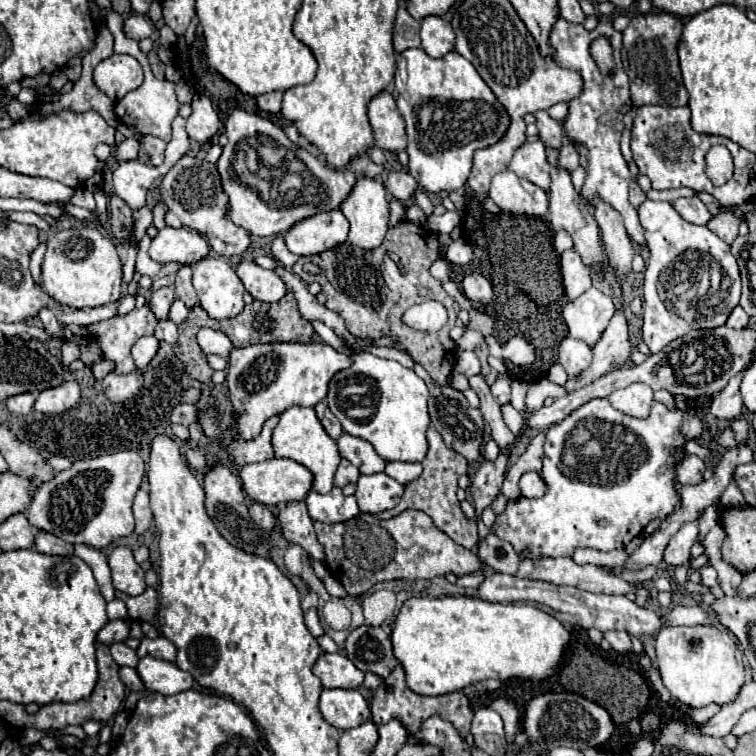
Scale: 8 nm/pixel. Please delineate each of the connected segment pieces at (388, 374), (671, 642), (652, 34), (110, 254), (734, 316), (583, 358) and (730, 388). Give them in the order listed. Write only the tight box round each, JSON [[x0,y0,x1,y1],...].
[[310,320,430,462],[656,626,744,708],[622,12,688,108],[42,226,122,308],[728,306,748,328],[558,336,592,376],[710,372,744,420]]

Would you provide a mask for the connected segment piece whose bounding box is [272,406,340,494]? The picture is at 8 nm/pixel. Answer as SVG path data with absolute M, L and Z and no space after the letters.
M292 406L286 412L282 412L280 422L272 434L272 446L274 446L274 452L278 458L292 458L292 460L304 464L314 474L314 490L316 492L326 494L332 490L332 486L334 486L332 480L334 480L336 468L340 464L340 454L338 454L336 442L322 428L314 408Z

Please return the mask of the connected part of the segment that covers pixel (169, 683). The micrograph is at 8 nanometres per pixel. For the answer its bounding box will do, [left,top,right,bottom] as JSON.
[136,656,194,696]

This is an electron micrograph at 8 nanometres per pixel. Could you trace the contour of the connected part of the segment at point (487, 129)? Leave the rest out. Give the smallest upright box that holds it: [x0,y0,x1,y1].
[392,48,510,192]

